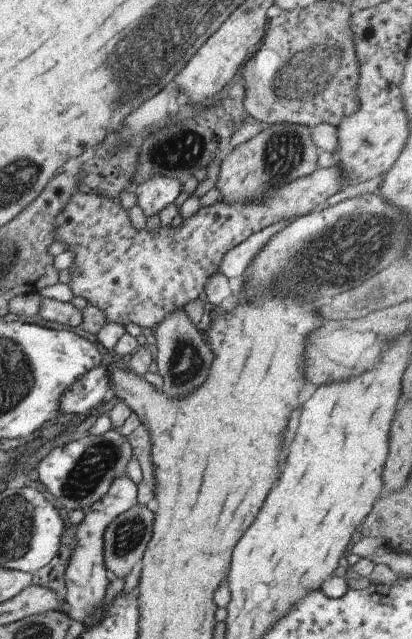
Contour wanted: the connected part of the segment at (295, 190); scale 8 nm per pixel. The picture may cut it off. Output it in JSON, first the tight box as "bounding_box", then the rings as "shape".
{"bounding_box":[54,162,346,334],"shape":[[[336,162],[330,168],[322,168],[300,180],[294,180],[294,184],[286,184],[274,194],[266,196],[266,200],[262,202],[228,204],[220,200],[208,208],[201,207],[192,218],[183,220],[176,228],[160,225],[156,228],[156,232],[146,229],[136,230],[130,223],[129,210],[124,209],[121,202],[103,195],[84,194],[78,191],[70,198],[64,212],[58,214],[58,220],[54,220],[54,226],[58,230],[56,241],[64,242],[68,246],[67,250],[74,252],[74,262],[70,266],[72,276],[68,286],[74,296],[81,296],[88,300],[91,306],[100,308],[110,323],[122,326],[129,323],[137,324],[149,334],[172,312],[199,298],[202,290],[205,290],[209,277],[222,264],[223,257],[229,250],[274,222],[290,220],[296,216],[302,217],[308,211],[317,210],[322,202],[346,189],[344,176],[346,174]]]}

